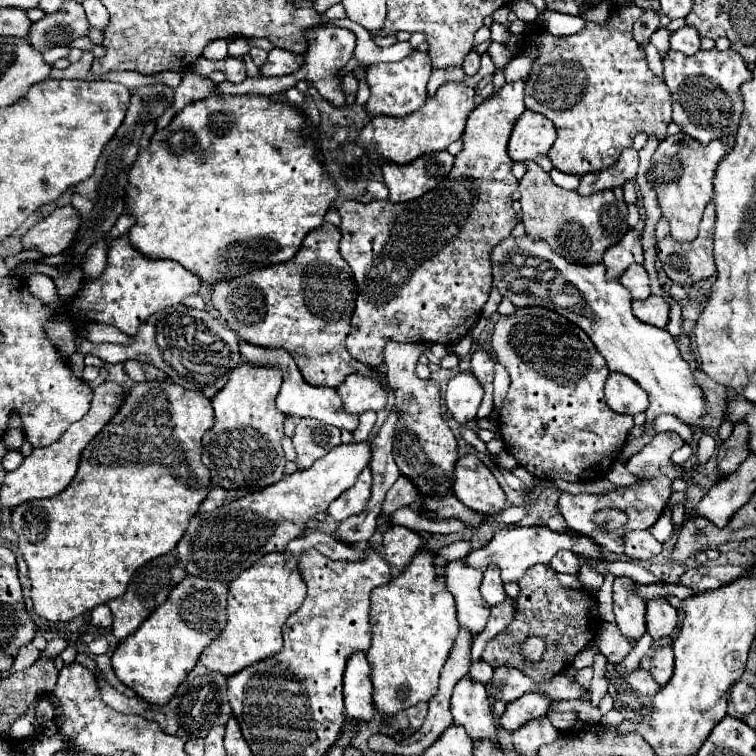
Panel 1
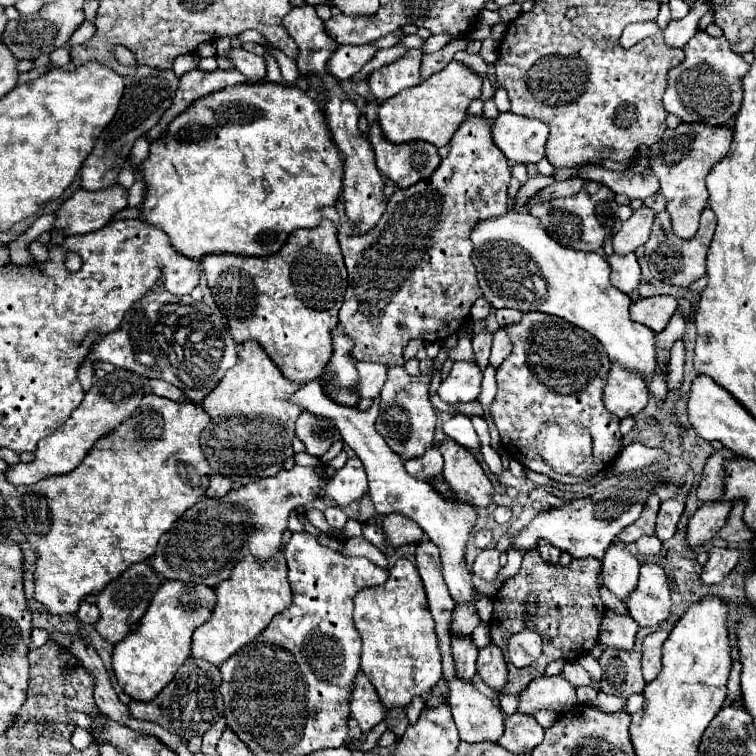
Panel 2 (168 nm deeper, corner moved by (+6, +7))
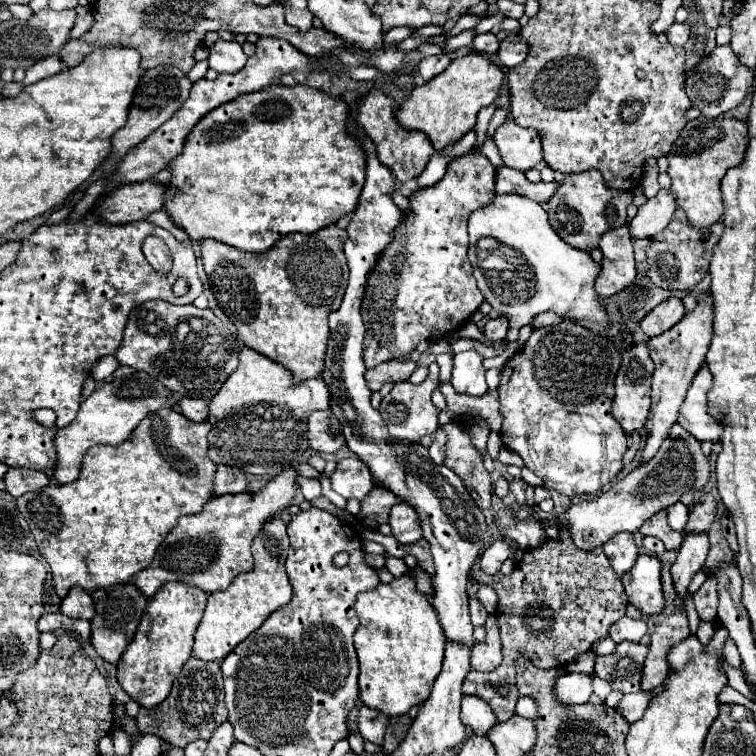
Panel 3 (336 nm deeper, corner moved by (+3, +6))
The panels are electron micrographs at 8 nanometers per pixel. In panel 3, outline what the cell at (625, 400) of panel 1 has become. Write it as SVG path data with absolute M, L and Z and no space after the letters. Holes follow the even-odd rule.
M640 341L634 345L634 349L622 351L622 365L616 377L616 397L612 403L612 413L614 419L622 425L622 429L630 435L634 431L640 431L646 423L648 411L650 411L650 385L652 385L652 373L654 373L654 363L648 355L646 343Z

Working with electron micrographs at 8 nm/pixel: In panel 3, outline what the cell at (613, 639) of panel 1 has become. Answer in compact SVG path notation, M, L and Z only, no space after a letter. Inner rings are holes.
M622 617L610 627L610 637L620 643L620 641L634 641L638 643L646 635L646 621L644 619L630 619Z

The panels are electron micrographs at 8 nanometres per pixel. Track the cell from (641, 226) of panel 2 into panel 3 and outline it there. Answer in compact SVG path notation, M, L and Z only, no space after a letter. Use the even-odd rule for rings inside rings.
M660 189L656 193L656 197L648 199L646 205L642 205L638 209L638 215L630 221L632 237L644 239L644 237L652 237L652 235L664 231L676 211L676 207L678 205L674 201L674 193Z

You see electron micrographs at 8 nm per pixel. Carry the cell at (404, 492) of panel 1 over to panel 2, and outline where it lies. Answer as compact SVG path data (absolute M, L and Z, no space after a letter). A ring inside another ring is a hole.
M429 448L423 458L417 458L417 460L409 460L405 462L405 468L411 476L419 478L419 480L431 480L435 476L441 474L441 468L443 468L443 456L439 452L439 448Z

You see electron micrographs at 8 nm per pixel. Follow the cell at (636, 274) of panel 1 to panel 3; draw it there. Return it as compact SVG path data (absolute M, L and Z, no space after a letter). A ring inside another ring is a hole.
M626 227L610 229L600 241L600 251L604 257L594 289L600 297L612 297L626 289L630 281L634 281L636 277L634 249L628 229Z

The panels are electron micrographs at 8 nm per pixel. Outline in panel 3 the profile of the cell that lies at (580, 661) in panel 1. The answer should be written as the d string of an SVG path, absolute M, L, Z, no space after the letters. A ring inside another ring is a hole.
M520 697L516 703L516 715L524 719L536 719L538 716L538 707L531 697Z

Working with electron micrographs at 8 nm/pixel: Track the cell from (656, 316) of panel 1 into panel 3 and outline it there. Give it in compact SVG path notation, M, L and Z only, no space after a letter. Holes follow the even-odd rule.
M672 297L672 299L662 301L662 305L654 307L652 313L648 313L642 319L640 327L646 333L646 337L658 337L664 331L668 331L670 327L674 327L684 315L686 315L686 309L684 309L682 301Z

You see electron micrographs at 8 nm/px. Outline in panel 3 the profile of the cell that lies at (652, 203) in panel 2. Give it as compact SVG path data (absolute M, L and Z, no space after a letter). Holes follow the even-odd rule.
M652 158L646 161L644 166L644 177L642 177L640 185L642 185L642 189L644 189L644 193L646 193L648 199L654 197L654 195L658 193L660 185L658 185L658 165L656 165L656 159Z

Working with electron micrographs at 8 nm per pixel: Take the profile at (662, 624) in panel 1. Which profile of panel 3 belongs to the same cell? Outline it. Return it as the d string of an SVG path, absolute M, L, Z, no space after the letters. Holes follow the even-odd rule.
M640 553L638 561L634 563L634 569L620 577L630 603L638 607L646 617L660 615L664 607L660 567L662 567L660 559L648 553Z

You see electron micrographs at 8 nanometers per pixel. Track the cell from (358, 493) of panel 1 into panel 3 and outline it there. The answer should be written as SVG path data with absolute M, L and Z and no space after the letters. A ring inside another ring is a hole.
M358 457L340 459L336 471L330 475L332 489L346 499L364 499L374 487L368 467Z

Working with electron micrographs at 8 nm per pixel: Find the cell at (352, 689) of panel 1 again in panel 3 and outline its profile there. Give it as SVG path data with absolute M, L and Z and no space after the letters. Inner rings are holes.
M360 707L360 715L358 715L358 731L360 735L374 743L374 745L380 745L382 747L382 741L384 741L384 733L386 733L386 727L388 727L388 717L378 713L376 709L368 709L368 707Z

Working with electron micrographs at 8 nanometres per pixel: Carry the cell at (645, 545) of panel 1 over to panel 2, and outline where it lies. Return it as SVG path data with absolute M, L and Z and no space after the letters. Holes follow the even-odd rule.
M641 536L637 542L635 542L635 548L637 552L641 552L643 556L657 556L661 552L661 540L657 536Z

